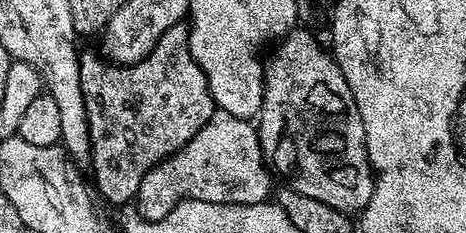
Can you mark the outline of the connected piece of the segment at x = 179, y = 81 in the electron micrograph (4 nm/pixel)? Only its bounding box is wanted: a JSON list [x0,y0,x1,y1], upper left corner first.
[80,22,214,203]

